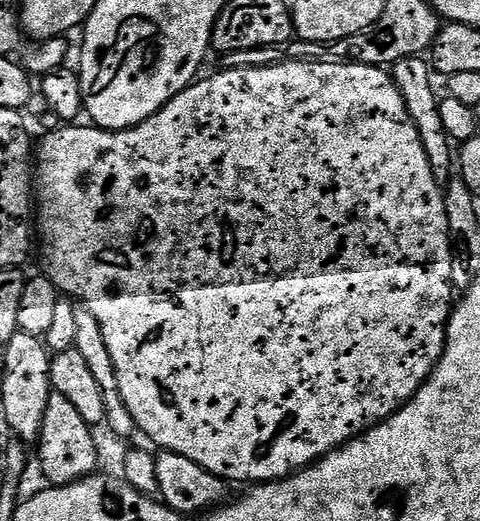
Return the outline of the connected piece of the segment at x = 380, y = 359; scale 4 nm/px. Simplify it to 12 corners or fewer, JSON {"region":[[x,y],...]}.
{"region":[[378,65],[225,69],[33,157],[160,450],[282,481],[453,290]]}

